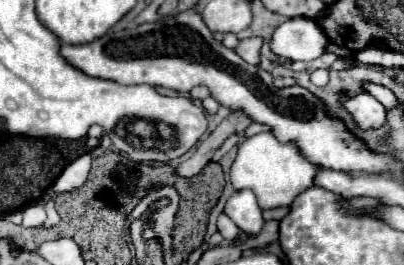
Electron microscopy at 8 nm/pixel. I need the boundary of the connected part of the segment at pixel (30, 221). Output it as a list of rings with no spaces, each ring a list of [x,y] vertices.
[[[33,204],[23,210],[23,226],[39,228],[45,222],[45,218],[47,218],[47,214],[45,214],[43,204]]]

